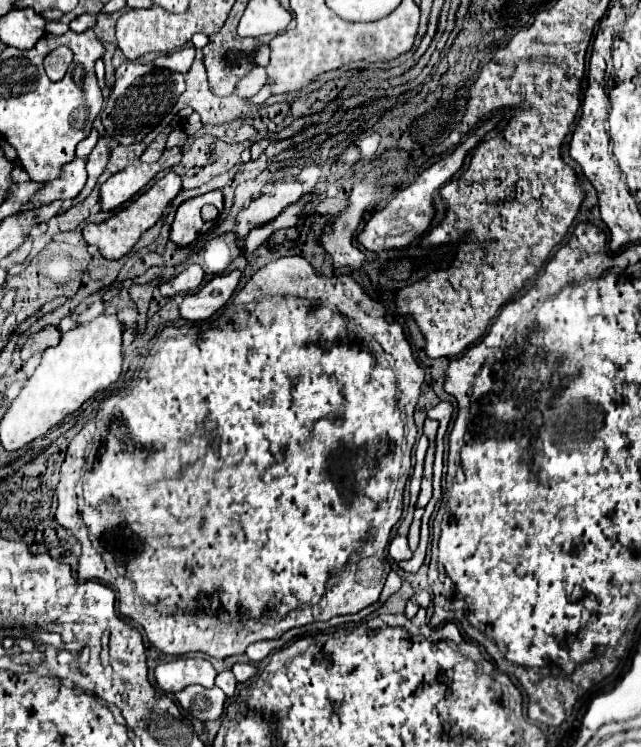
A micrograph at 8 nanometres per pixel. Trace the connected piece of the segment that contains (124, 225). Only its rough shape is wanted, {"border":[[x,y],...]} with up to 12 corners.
{"border":[[173,172],[83,238],[107,260],[125,256],[181,190]]}

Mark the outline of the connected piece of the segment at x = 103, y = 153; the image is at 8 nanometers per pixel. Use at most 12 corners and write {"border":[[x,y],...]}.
{"border":[[103,134],[87,156],[89,180],[73,204],[91,194],[109,162],[109,138]]}

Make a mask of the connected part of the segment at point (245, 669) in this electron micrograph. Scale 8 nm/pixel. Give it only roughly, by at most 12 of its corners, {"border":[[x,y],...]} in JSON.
{"border":[[235,664],[231,672],[237,682],[245,682],[257,674],[253,664]]}

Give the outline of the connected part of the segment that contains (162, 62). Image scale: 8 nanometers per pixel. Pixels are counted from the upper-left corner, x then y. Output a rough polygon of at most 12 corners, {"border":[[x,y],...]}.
{"border":[[179,48],[153,60],[155,66],[187,72],[195,48]]}

